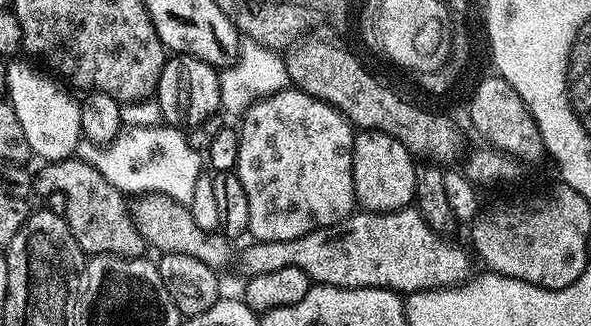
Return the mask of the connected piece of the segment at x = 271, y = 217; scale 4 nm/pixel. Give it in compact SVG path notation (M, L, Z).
M295 87L284 88L275 94L263 97L252 104L249 109L239 117L237 137L239 138L239 158L235 169L239 182L243 182L243 190L247 194L247 214L249 215L248 235L254 241L287 242L293 238L303 238L320 228L335 228L338 224L348 220L358 207L353 181L353 138L355 129L349 119L338 108L332 108L327 102L315 98L311 94L301 92Z

